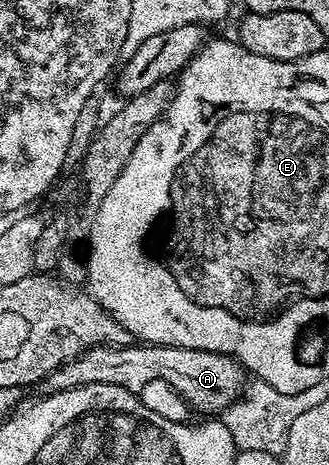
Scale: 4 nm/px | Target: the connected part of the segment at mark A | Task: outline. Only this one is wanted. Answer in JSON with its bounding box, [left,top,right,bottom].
[36,345,247,417]

